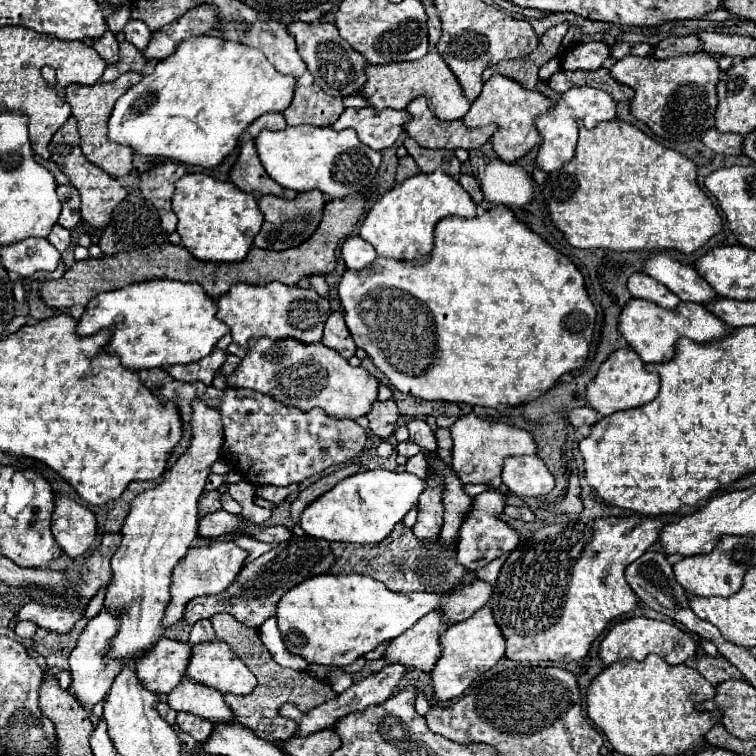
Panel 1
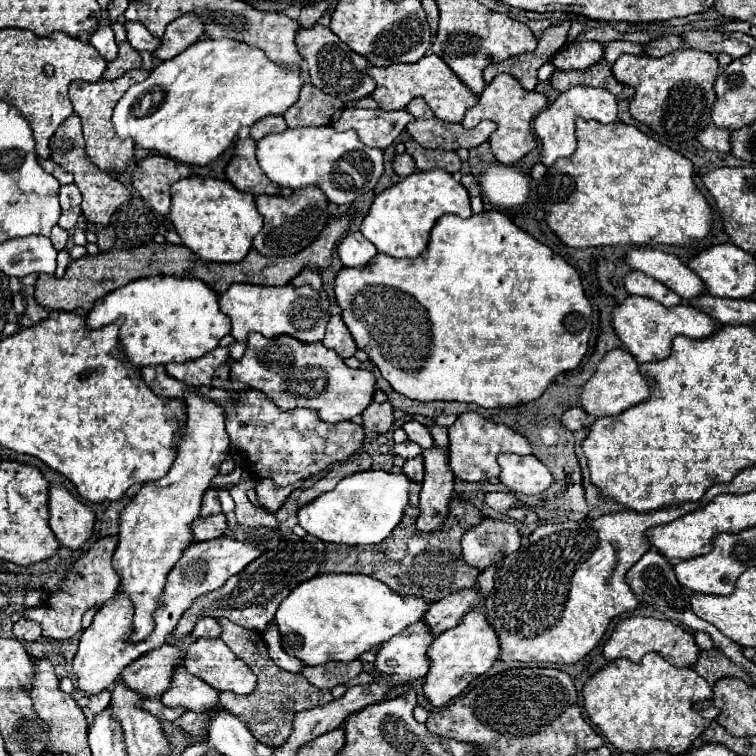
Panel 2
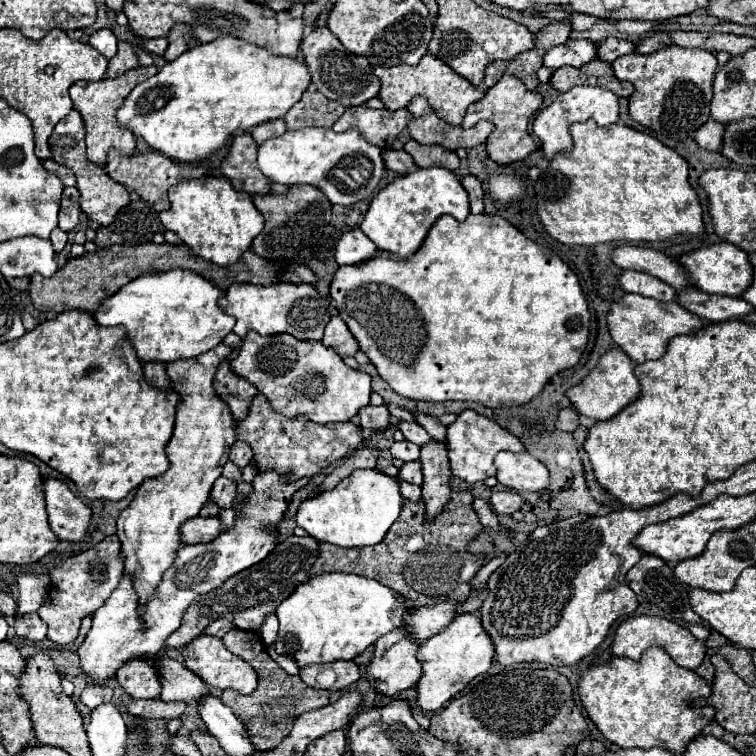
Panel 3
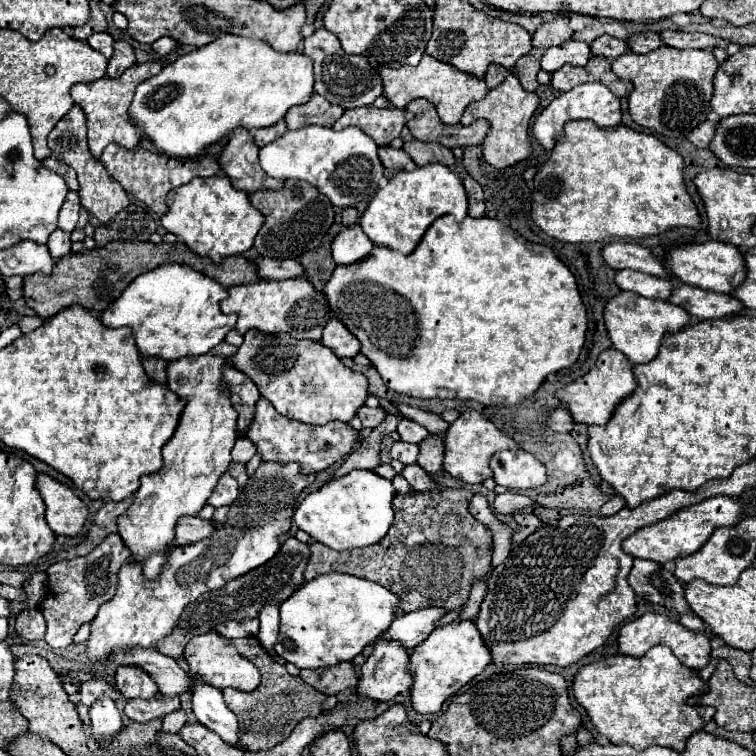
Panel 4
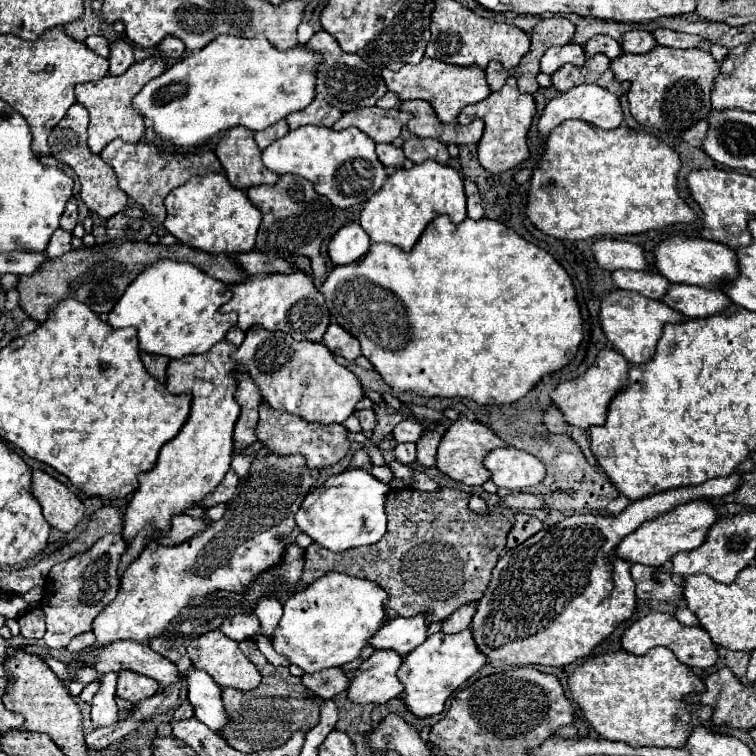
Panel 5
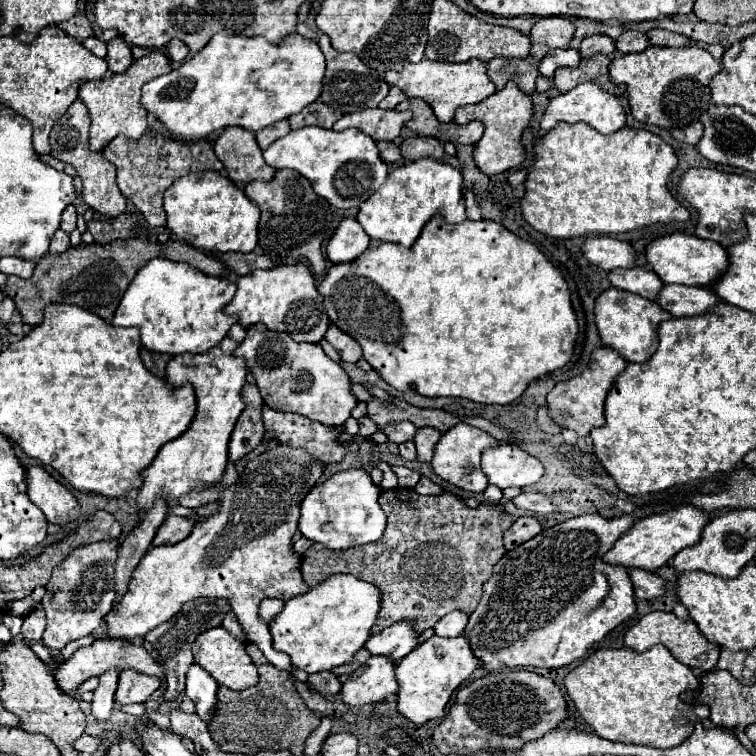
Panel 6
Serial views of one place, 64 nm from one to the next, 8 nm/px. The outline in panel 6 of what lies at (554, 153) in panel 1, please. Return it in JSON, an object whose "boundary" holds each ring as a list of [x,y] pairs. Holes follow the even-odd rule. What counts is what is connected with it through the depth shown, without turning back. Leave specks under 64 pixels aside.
{"boundary":[[[580,84],[580,86],[572,88],[570,92],[556,96],[556,98],[548,104],[540,126],[542,126],[542,130],[548,132],[548,130],[552,130],[556,124],[560,124],[560,122],[564,121],[568,123],[582,121],[596,128],[596,130],[602,132],[602,134],[612,134],[612,132],[624,128],[624,124],[626,124],[626,114],[624,114],[624,108],[622,108],[622,104],[618,102],[616,96],[604,92],[604,90],[598,88],[596,84]]]}

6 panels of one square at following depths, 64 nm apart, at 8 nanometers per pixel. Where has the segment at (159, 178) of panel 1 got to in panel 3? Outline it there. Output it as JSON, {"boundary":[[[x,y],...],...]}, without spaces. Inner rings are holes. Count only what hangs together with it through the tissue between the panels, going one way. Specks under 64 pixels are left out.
{"boundary":[[[116,152],[108,154],[108,162],[106,162],[106,172],[110,174],[110,178],[114,178],[116,182],[132,188],[142,200],[146,200],[156,212],[164,212],[170,208],[168,202],[168,188],[174,186],[180,180],[188,180],[188,178],[198,178],[202,176],[206,170],[202,166],[196,164],[180,164],[174,160],[168,160],[168,156],[158,154],[158,152],[146,152],[146,154],[134,154],[128,158],[118,156]]]}

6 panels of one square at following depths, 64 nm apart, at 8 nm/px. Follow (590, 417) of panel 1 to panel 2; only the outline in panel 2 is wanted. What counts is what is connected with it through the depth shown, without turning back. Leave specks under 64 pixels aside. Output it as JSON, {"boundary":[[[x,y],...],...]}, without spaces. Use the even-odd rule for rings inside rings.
{"boundary":[[[568,408],[564,414],[562,414],[562,424],[568,428],[568,430],[582,430],[584,428],[584,422],[586,422],[588,414],[582,410],[582,408]]]}

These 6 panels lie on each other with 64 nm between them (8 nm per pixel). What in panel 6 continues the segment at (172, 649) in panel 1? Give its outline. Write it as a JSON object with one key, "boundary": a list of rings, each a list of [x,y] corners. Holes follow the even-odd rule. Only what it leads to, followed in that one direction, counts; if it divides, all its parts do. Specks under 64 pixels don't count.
{"boundary":[[[134,670],[120,672],[118,690],[116,690],[116,702],[130,704],[130,702],[146,702],[156,690],[160,688],[160,680],[138,674]]]}

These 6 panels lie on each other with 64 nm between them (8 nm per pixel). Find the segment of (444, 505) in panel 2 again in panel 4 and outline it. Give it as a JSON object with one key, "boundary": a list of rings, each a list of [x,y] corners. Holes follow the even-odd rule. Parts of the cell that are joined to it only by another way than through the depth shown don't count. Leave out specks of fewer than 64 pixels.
{"boundary":[[[430,434],[424,442],[420,442],[418,464],[426,470],[426,474],[430,478],[434,478],[436,474],[442,474],[444,472],[442,460],[444,460],[444,442],[442,442],[440,436]]]}

